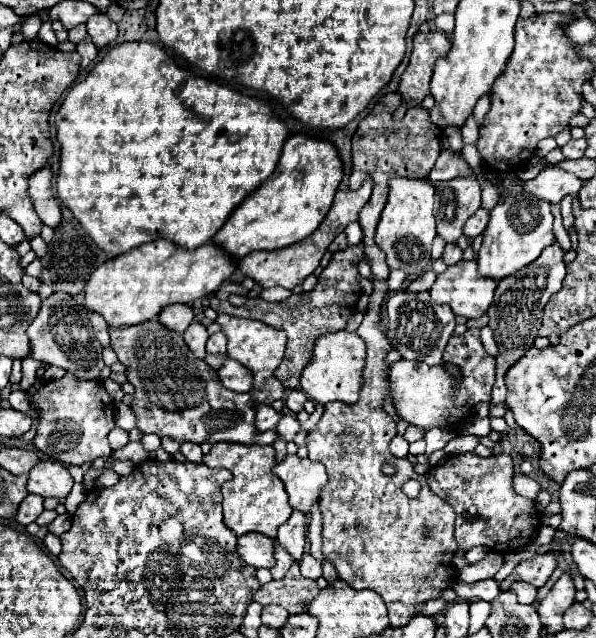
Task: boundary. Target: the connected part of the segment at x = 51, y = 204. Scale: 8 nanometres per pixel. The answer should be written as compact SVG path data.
M40 168L28 178L28 196L34 204L38 218L46 224L56 228L60 224L60 204L52 190L52 172L50 168Z

